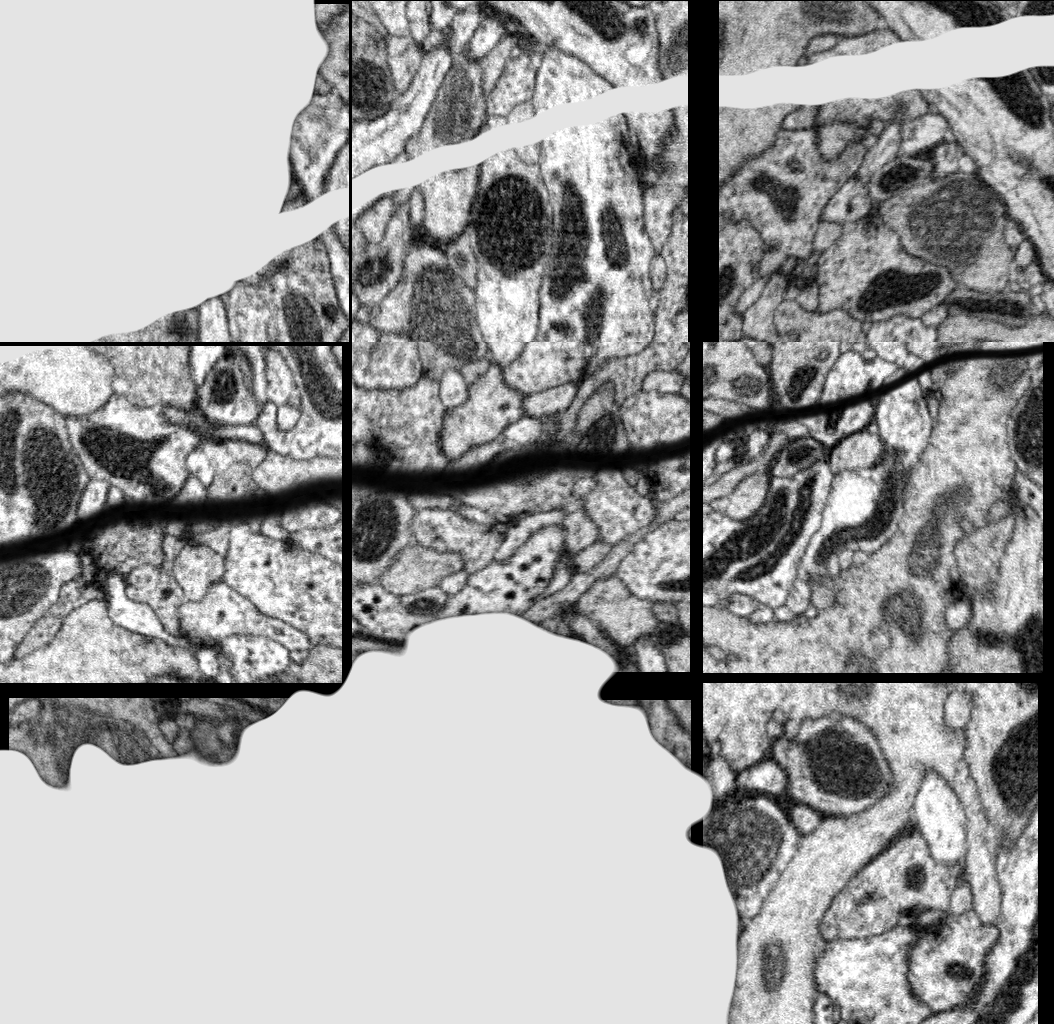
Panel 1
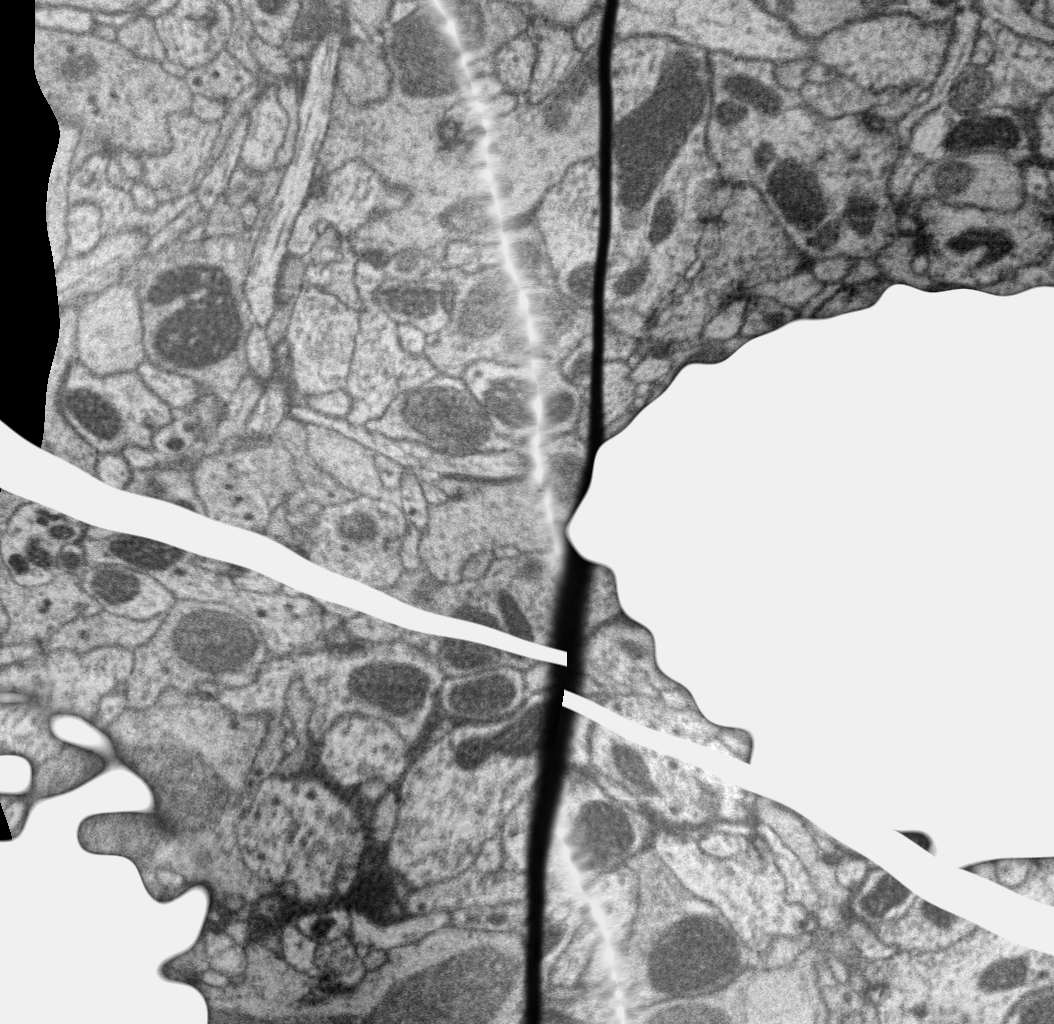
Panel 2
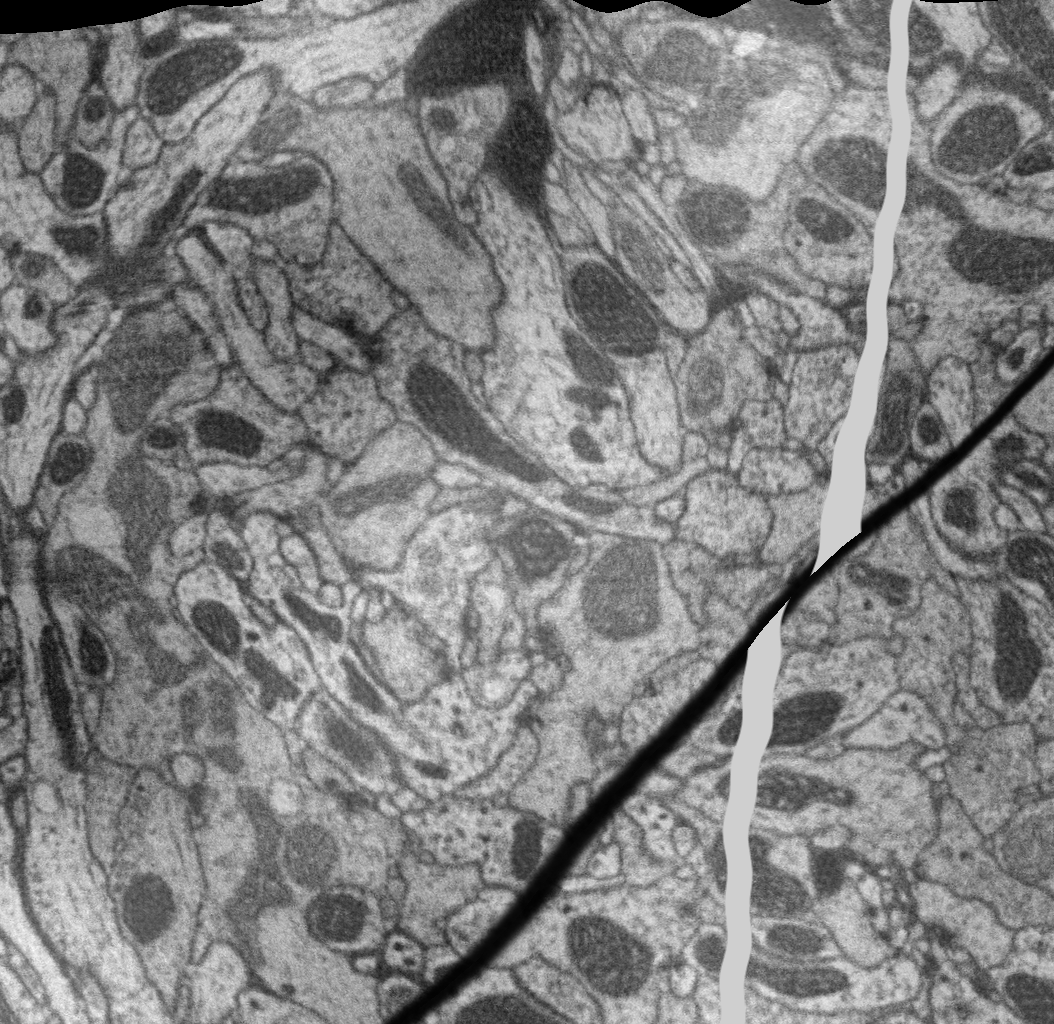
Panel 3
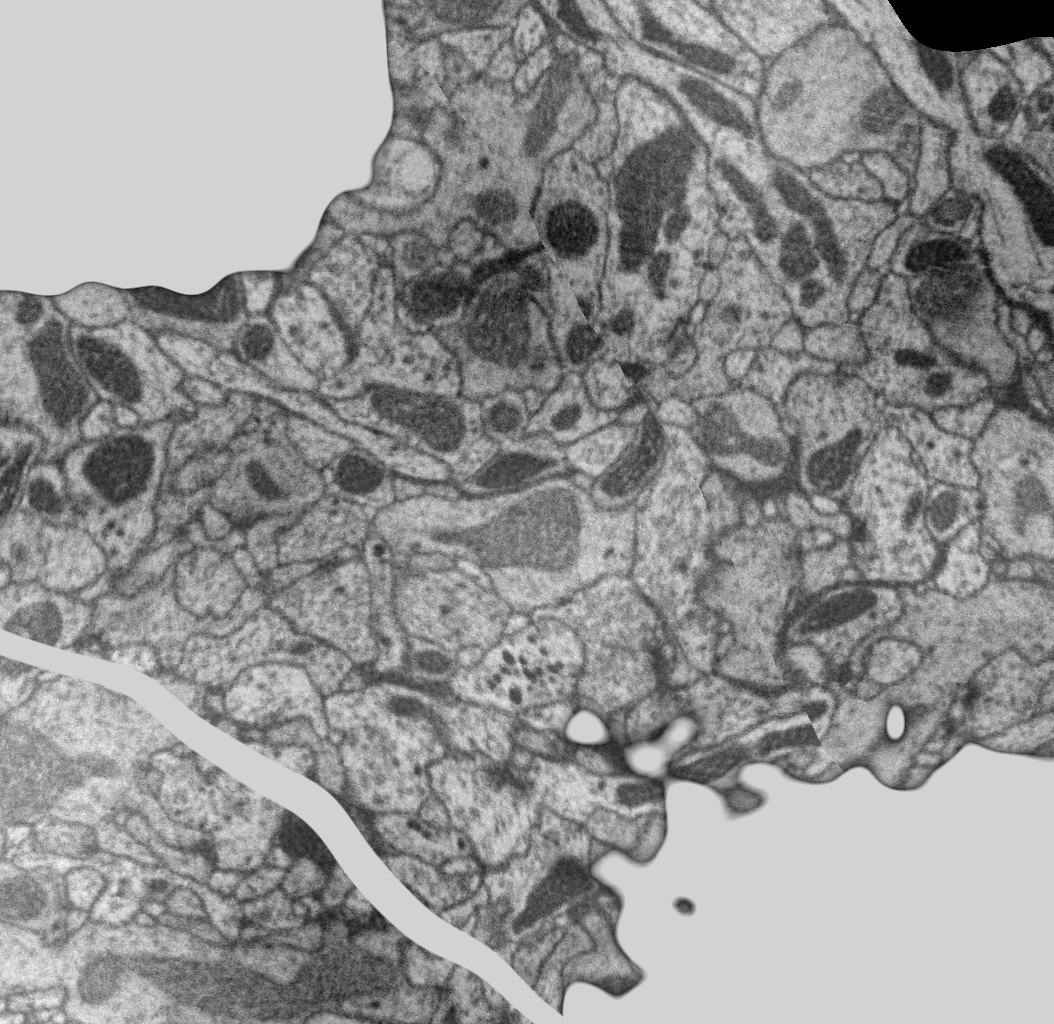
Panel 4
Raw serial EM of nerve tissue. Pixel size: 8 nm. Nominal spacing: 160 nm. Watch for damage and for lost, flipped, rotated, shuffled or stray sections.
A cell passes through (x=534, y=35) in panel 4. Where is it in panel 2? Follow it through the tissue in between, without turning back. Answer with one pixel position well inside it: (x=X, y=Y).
(x=514, y=61)

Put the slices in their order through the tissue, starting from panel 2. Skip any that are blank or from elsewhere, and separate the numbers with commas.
2, 4, 1, 3

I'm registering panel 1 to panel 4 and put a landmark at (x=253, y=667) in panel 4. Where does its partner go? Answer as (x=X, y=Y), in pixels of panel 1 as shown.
(x=233, y=625)

